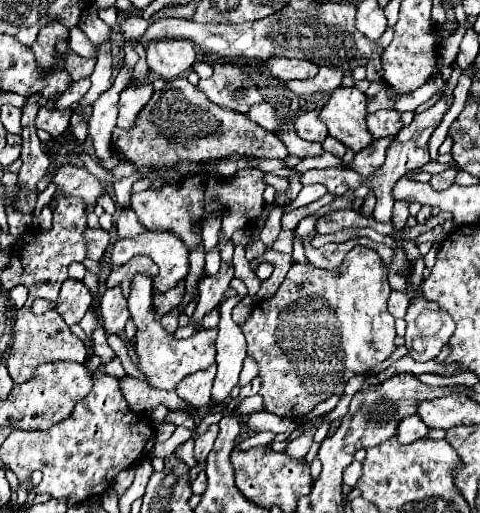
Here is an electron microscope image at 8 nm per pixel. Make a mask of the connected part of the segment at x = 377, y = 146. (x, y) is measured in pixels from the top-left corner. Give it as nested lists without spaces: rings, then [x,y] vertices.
[[[388,137],[388,139],[374,139],[372,141],[372,147],[360,151],[352,159],[350,167],[354,171],[358,171],[360,175],[364,175],[364,177],[370,175],[370,173],[374,173],[374,171],[378,171],[382,167],[384,159],[386,159],[386,149],[388,149],[388,143],[390,141],[392,141],[392,137]]]

